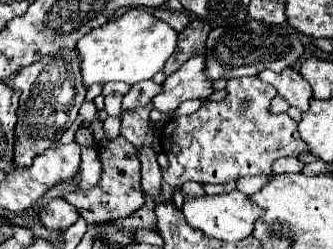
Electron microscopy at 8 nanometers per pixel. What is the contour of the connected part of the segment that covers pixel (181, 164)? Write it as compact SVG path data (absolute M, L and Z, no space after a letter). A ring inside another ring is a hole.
M257 76L249 78L231 78L227 80L227 96L219 102L207 100L197 112L189 116L177 116L169 120L161 130L161 146L163 152L169 158L169 168L163 172L163 194L165 200L171 200L171 194L175 188L183 186L187 180L195 182L213 182L213 184L225 184L231 180L237 180L241 176L271 176L271 166L281 156L299 156L299 154L311 154L307 150L307 142L299 138L297 122L289 118L287 114L271 114L269 104L273 96L277 94L271 84L261 82ZM247 100L249 108L241 108L241 102Z

